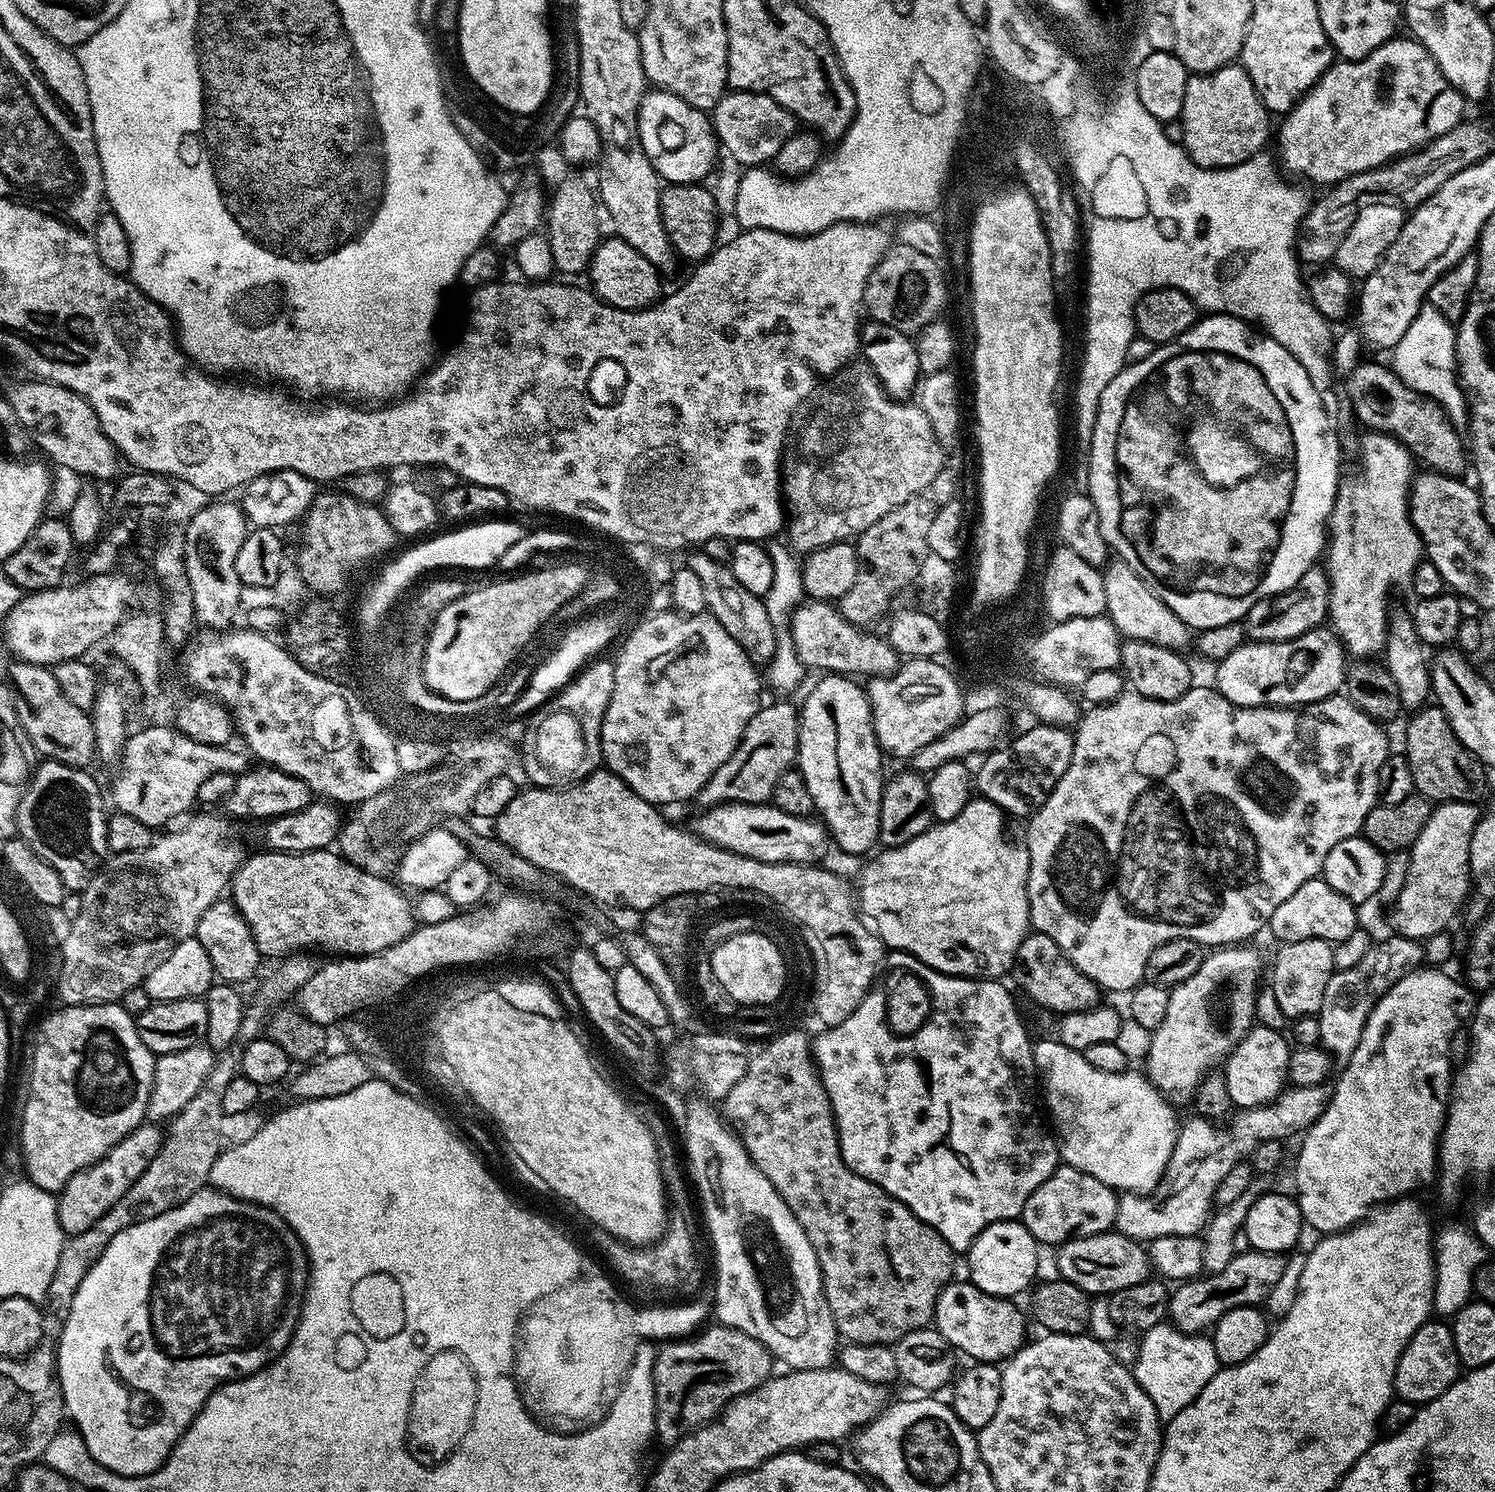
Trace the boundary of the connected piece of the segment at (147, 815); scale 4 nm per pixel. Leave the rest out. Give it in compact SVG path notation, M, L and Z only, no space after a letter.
M144 726L141 732L133 731L126 741L118 767L115 769L116 777L112 780L111 803L112 800L116 803L115 811L130 814L130 818L138 818L138 822L146 822L146 826L150 826L153 830L163 829L165 827L163 824L167 820L182 815L191 804L197 803L198 786L202 786L202 782L206 782L210 774L229 772L231 776L237 777L241 772L248 771L249 753L244 750L235 752L234 749L232 746L206 746L202 742L194 742L194 738L186 738L186 734L182 734L175 726Z

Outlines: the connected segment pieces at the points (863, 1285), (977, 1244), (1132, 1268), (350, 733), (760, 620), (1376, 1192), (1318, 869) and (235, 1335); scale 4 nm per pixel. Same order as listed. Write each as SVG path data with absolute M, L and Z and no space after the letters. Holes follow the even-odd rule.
M799 1030L794 1033L783 1033L782 1040L776 1040L775 1044L772 1044L772 1047L768 1048L756 1061L748 1062L746 1075L738 1082L738 1086L734 1086L734 1090L730 1090L730 1094L726 1094L723 1098L722 1115L733 1129L738 1130L744 1149L750 1154L750 1158L756 1163L758 1170L762 1170L762 1174L766 1174L766 1178L770 1178L770 1182L778 1190L778 1194L784 1199L786 1206L790 1206L794 1218L798 1218L798 1226L802 1226L802 1230L806 1230L806 1238L810 1238L810 1246L814 1246L814 1254L818 1258L818 1266L824 1283L824 1297L830 1306L830 1314L836 1320L837 1333L850 1344L887 1344L892 1346L906 1334L919 1328L927 1328L933 1323L938 1294L942 1294L944 1287L953 1279L952 1259L954 1259L954 1253L951 1246L942 1238L942 1234L938 1234L938 1230L934 1230L929 1224L920 1221L901 1200L894 1199L889 1192L882 1190L874 1182L854 1174L854 1170L850 1170L850 1166L846 1166L846 1162L840 1157L836 1119L832 1113L830 1098L826 1094L820 1081L820 1074L816 1070L810 1036L804 1032L804 1030Z
M1019 1220L994 1222L974 1238L966 1253L968 1259L967 1279L978 1290L997 1298L1016 1298L1019 1292L1027 1293L1037 1279L1036 1267L1040 1264L1040 1252L1036 1239Z
M1115 1230L1068 1240L1055 1252L1059 1279L1070 1281L1092 1298L1104 1298L1118 1290L1126 1290L1126 1286L1138 1286L1138 1282L1150 1276L1147 1247Z
M251 630L236 631L201 631L201 636L197 635L184 652L184 676L192 690L215 696L224 703L232 715L239 739L240 736L244 739L243 747L255 759L257 756L261 765L277 768L306 782L317 797L340 806L361 804L374 798L374 794L382 794L401 779L395 753L397 737L392 737L384 729L383 722L360 701L363 700L361 693L304 668L284 644L285 649L275 644L271 635Z
M702 550L693 551L689 556L692 557L686 560L686 567L694 570L694 574L698 574L702 581L707 615L714 617L722 626L722 630L726 630L726 634L730 634L730 638L734 638L734 642L742 646L753 664L766 665L775 652L778 632L767 614L763 599L750 594L750 590L746 590L742 582L738 582L738 578L734 578L731 567L725 561L710 558Z
M1421 966L1416 971L1406 974L1406 978L1399 980L1374 1006L1366 1026L1362 1030L1362 1042L1358 1042L1358 1050L1343 1065L1340 1081L1334 1084L1332 1099L1328 1101L1326 1110L1314 1121L1312 1127L1303 1133L1299 1141L1300 1153L1296 1156L1296 1192L1295 1202L1304 1215L1305 1225L1313 1228L1316 1234L1331 1234L1333 1232L1345 1232L1352 1225L1360 1223L1373 1208L1387 1204L1389 1200L1399 1200L1413 1195L1415 1188L1423 1184L1435 1181L1438 1176L1438 1145L1440 1143L1440 1130L1444 1127L1444 1117L1448 1115L1448 1106L1452 1096L1452 1082L1454 1079L1454 1064L1448 1055L1452 1052L1452 1035L1456 1028L1465 1027L1466 1022L1471 1021L1473 1012L1478 1003L1473 989L1467 983L1455 980L1447 976L1444 970L1436 966Z
M1193 686L1189 688L1186 694L1182 694L1182 698L1177 700L1155 700L1154 698L1146 698L1137 692L1125 690L1121 692L1118 698L1114 698L1114 702L1098 704L1089 707L1087 711L1088 713L1085 711L1079 717L1079 721L1075 725L1072 738L1074 754L1070 758L1070 766L1066 770L1066 774L1062 774L1058 786L1054 786L1054 790L1046 798L1046 802L1027 821L1028 919L1035 931L1054 938L1054 942L1059 946L1061 952L1064 953L1064 957L1067 960L1071 960L1074 966L1078 966L1078 970L1082 970L1082 974L1086 974L1086 978L1093 980L1105 993L1121 992L1121 994L1127 994L1131 992L1137 984L1144 980L1146 958L1150 958L1150 954L1154 954L1154 950L1158 946L1162 946L1162 942L1170 942L1174 938L1190 938L1194 942L1205 946L1236 946L1241 942L1251 941L1248 939L1255 932L1261 931L1263 933L1270 914L1274 914L1274 910L1278 910L1279 904L1286 902L1286 898L1290 898L1290 894L1294 894L1294 890L1298 890L1298 886L1302 886L1302 882L1315 880L1323 873L1326 854L1330 854L1330 850L1334 850L1334 846L1338 846L1338 842L1342 842L1351 836L1361 835L1366 822L1366 814L1370 814L1370 810L1375 808L1378 803L1380 794L1378 790L1378 774L1390 755L1388 736L1380 729L1383 728L1381 721L1371 720L1365 712L1358 710L1358 706L1354 706L1354 702L1344 694L1327 696L1324 700L1294 708L1243 708L1234 702L1230 702L1212 686L1208 686L1208 688Z
M225 1192L204 1195L194 1195L188 1199L187 1204L176 1204L166 1210L166 1214L158 1214L158 1218L150 1218L139 1225L130 1226L125 1235L116 1237L108 1250L98 1258L90 1274L82 1278L82 1286L78 1286L78 1294L74 1294L70 1314L58 1341L56 1371L60 1374L60 1389L65 1396L64 1410L67 1419L76 1420L75 1431L84 1437L86 1446L97 1463L114 1468L123 1476L149 1476L161 1468L210 1398L210 1394L214 1394L214 1390L222 1382L254 1374L261 1366L276 1360L291 1342L296 1323L300 1320L300 1308L304 1304L302 1294L308 1288L309 1266L304 1244L295 1236L292 1227L285 1220L281 1220L278 1213L263 1208L260 1204L239 1200ZM168 1252L180 1252L180 1264L176 1264L180 1272L176 1272L176 1276L188 1276L188 1280L168 1280L164 1288L172 1288L172 1292L188 1292L188 1296L180 1296L180 1300L188 1300L188 1312L152 1312L152 1280L160 1277L160 1264L168 1264Z

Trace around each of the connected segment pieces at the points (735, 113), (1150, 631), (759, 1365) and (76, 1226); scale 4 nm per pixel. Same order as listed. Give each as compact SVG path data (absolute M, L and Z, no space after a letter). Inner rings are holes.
M729 91L711 109L710 119L719 147L723 151L725 148L740 166L764 166L775 161L786 138L790 138L798 128L796 117L765 92Z
M1119 558L1109 559L1103 569L1104 585L1106 586L1106 615L1112 625L1120 631L1121 637L1142 642L1154 642L1158 646L1166 646L1184 650L1190 644L1190 629L1187 624L1158 598L1155 591L1144 583L1128 561ZM1189 635L1189 636L1188 636Z
M719 1322L713 1325L713 1328L705 1327L685 1339L665 1343L657 1351L654 1366L655 1439L661 1440L664 1446L676 1444L683 1436L689 1436L704 1424L709 1424L723 1412L731 1400L765 1384L773 1375L774 1357L766 1350L766 1346L762 1346L762 1342L750 1338L750 1334L742 1334L742 1330L737 1328L727 1328Z
M145 1122L139 1128L126 1134L122 1142L118 1142L112 1147L97 1164L91 1164L89 1168L83 1168L66 1186L60 1189L56 1205L58 1206L58 1222L62 1226L65 1237L82 1234L82 1230L90 1230L138 1178L142 1178L142 1170L154 1162L154 1154L158 1154L162 1132L155 1123Z

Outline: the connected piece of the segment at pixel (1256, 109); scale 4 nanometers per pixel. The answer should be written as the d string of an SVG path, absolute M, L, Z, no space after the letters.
M1233 62L1227 64L1213 72L1201 72L1189 75L1186 82L1186 98L1182 98L1182 110L1180 111L1179 120L1182 122L1182 130L1184 131L1184 148L1188 151L1188 157L1198 166L1202 166L1203 168L1229 168L1230 166L1238 166L1238 162L1246 162L1246 158L1257 156L1258 153L1265 151L1266 145L1264 143L1267 140L1269 143L1270 140L1270 132L1268 136L1268 119L1270 119L1270 113L1267 106L1260 101L1260 96L1256 92L1254 82L1250 82L1250 74L1239 63Z

